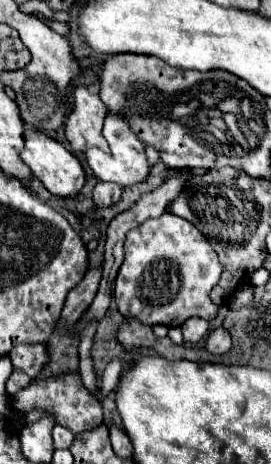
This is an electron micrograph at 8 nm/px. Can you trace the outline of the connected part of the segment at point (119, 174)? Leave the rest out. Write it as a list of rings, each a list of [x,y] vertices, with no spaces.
[[[108,114],[104,122],[104,138],[110,144],[110,162],[114,162],[110,176],[100,178],[120,186],[134,186],[148,178],[150,164],[144,152],[144,144],[128,128],[124,116]]]

